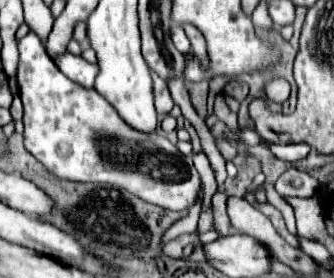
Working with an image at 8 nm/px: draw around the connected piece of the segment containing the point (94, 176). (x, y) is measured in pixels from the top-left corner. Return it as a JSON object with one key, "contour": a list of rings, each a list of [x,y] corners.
{"contour":[[[28,32],[20,42],[20,64],[18,64],[18,88],[24,104],[24,146],[26,150],[40,162],[44,168],[62,178],[74,182],[96,182],[96,184],[112,184],[118,188],[126,188],[136,194],[144,202],[156,204],[166,210],[188,210],[196,204],[200,192],[200,174],[192,164],[192,156],[180,154],[180,150],[162,134],[142,134],[132,130],[108,104],[104,96],[100,96],[94,88],[82,88],[68,80],[52,58],[46,54],[44,44],[34,32]]]}

